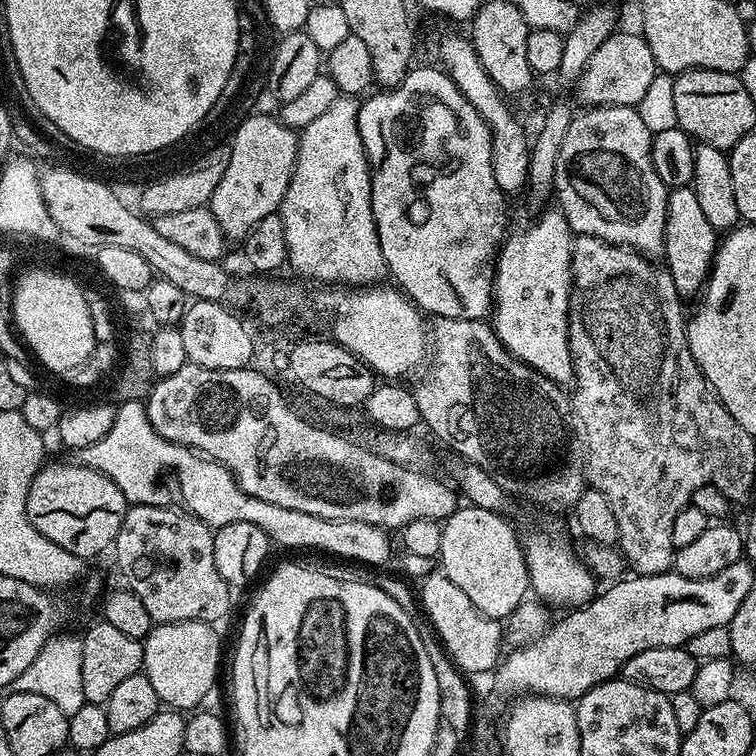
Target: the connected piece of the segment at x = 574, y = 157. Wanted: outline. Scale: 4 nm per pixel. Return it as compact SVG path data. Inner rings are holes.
M605 104L603 106L592 106L584 113L573 115L570 122L570 130L566 130L566 138L562 142L562 150L558 150L558 170L556 171L556 186L554 189L554 200L560 204L558 210L565 216L576 236L596 236L599 240L605 240L608 244L622 244L640 253L647 258L660 258L664 255L664 231L666 230L666 210L668 209L669 189L658 178L652 161L652 138L653 129L648 129L648 124L636 113L637 109L632 106L618 106L617 104Z

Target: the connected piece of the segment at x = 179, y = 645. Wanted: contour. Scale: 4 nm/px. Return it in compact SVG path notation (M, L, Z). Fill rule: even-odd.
M170 622L152 627L143 640L143 673L150 678L161 705L172 710L196 710L220 676L220 636L206 622Z

